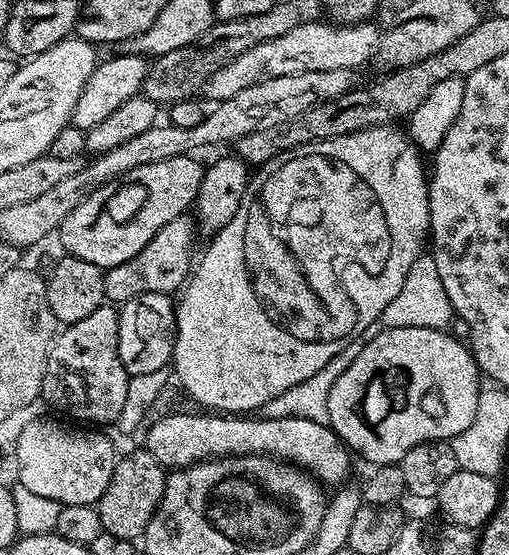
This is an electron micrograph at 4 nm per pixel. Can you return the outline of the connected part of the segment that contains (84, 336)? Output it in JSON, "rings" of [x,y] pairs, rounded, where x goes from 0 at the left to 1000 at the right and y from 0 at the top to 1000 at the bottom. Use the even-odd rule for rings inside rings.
{"rings":[[[204,546],[183,568],[151,575],[110,605],[88,654],[81,715],[112,742],[141,751],[132,753],[141,760],[206,769],[216,759],[232,760],[246,733],[250,683],[234,638],[234,557]]]}

